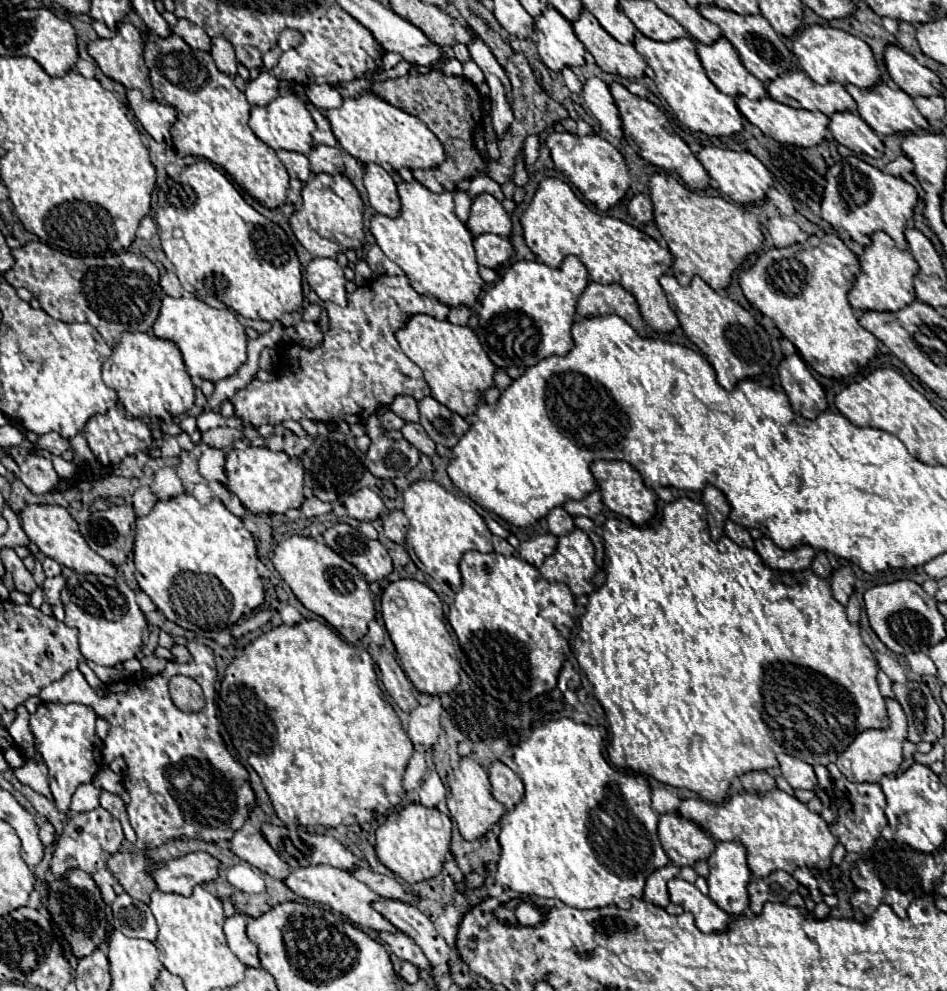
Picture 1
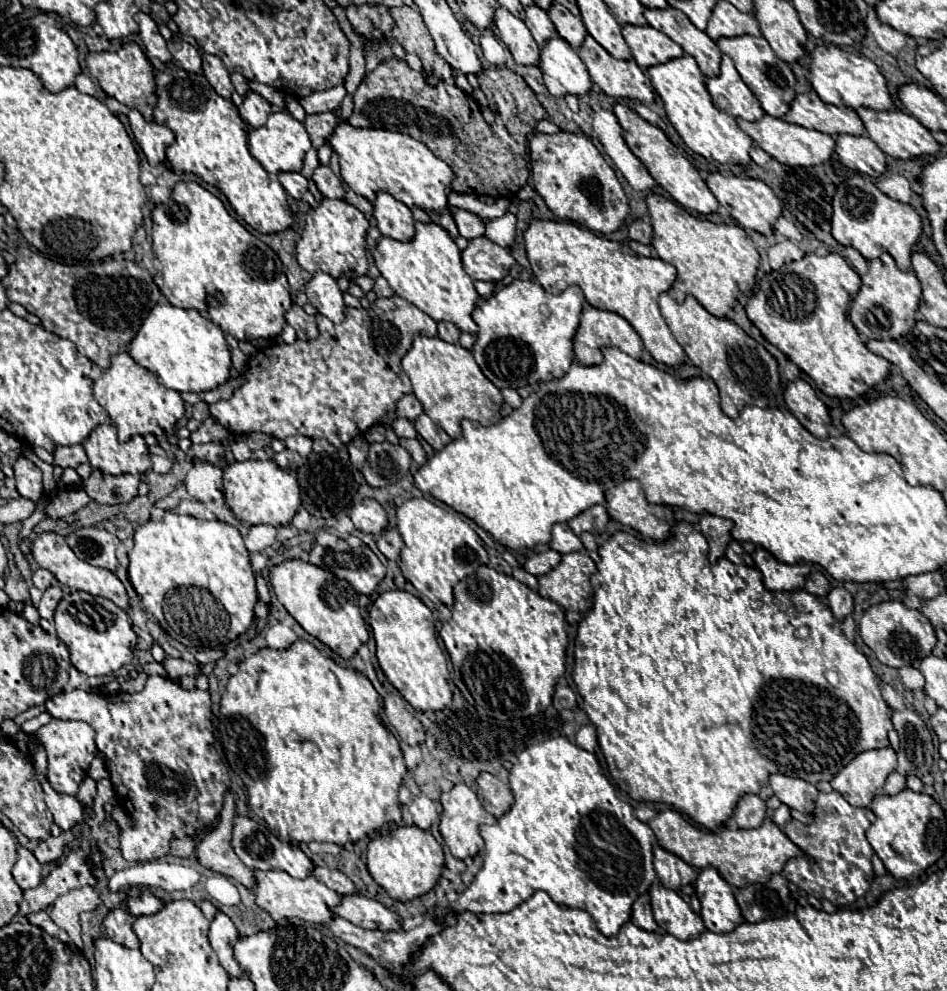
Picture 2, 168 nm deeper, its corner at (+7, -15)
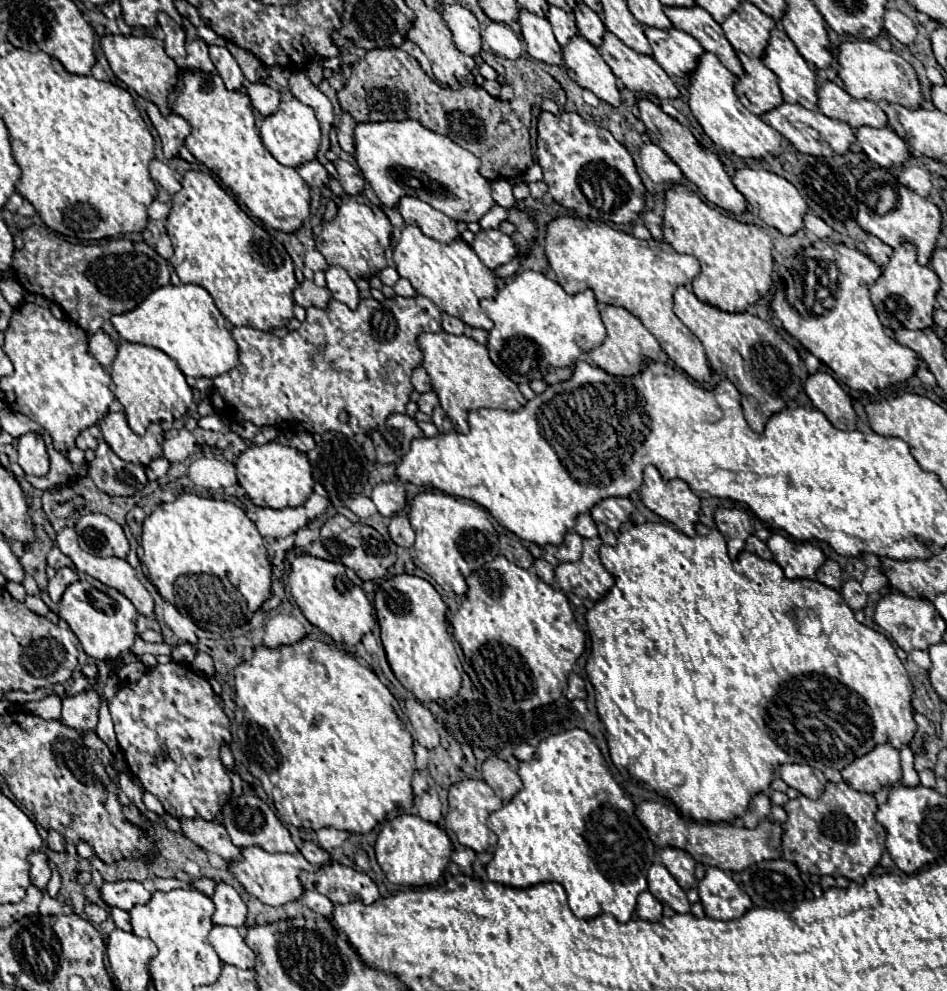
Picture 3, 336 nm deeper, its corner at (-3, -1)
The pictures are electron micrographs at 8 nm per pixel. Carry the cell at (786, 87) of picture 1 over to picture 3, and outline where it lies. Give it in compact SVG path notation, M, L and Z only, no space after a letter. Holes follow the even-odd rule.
M826 81L818 89L818 107L830 119L838 119L858 129L862 125L868 127L888 127L888 117L882 107L868 99L854 99L844 87Z

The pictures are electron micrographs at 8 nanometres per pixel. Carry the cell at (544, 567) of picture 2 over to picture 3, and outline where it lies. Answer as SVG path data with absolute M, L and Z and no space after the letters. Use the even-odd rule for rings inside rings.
M568 531L562 545L558 545L556 557L560 561L578 561L582 555L582 537L576 531Z

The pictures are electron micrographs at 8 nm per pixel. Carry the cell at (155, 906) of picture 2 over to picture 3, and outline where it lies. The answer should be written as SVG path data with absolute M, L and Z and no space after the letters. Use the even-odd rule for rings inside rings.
M114 881L114 883L102 883L100 887L100 899L108 907L118 907L124 911L130 911L132 905L148 901L152 893L142 887L138 881Z

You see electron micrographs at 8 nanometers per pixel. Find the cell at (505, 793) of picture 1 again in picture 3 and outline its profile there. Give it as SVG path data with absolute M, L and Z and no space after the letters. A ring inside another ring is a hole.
M490 757L482 763L482 777L504 803L508 803L522 789L518 773L512 771L508 763L498 757Z

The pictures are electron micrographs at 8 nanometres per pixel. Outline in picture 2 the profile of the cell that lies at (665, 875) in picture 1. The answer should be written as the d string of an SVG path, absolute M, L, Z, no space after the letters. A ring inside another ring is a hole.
M640 895L634 905L632 905L632 923L646 929L646 931L654 931L658 925L654 921L652 915L652 907L650 907L650 895Z

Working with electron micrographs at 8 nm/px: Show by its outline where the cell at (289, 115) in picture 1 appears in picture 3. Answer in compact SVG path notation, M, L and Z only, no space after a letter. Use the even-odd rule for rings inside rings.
M296 97L288 101L280 101L280 107L276 113L268 115L262 121L260 133L264 135L264 145L266 149L282 163L288 167L298 167L302 163L308 163L316 159L316 153L320 149L320 123L314 115L314 109L298 101Z

